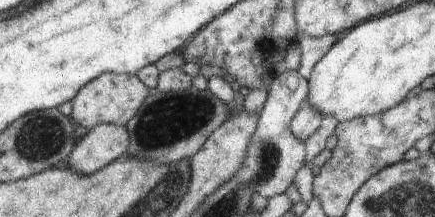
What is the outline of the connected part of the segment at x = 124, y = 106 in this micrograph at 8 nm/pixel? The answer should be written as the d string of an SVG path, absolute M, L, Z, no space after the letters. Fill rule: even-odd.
M102 73L81 89L73 101L71 117L77 125L83 125L87 129L97 128L102 123L125 126L145 103L147 88L136 74Z

